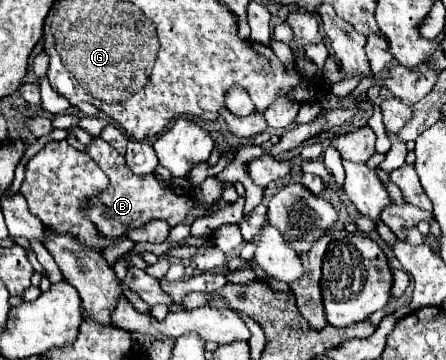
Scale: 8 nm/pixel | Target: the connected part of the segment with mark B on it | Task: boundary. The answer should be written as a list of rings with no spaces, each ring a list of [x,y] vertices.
[[[94,137],[90,147],[84,147],[84,151],[94,157],[94,161],[98,163],[98,167],[108,175],[110,179],[110,187],[102,193],[102,197],[92,199],[86,215],[88,219],[98,227],[98,231],[108,237],[108,239],[118,239],[126,233],[126,229],[134,229],[140,227],[152,219],[164,219],[168,221],[170,227],[174,227],[176,223],[182,223],[186,219],[186,215],[196,209],[198,201],[190,195],[190,193],[182,193],[178,195],[172,187],[164,187],[156,175],[132,175],[124,157],[114,151],[108,143],[104,143],[100,137]]]

